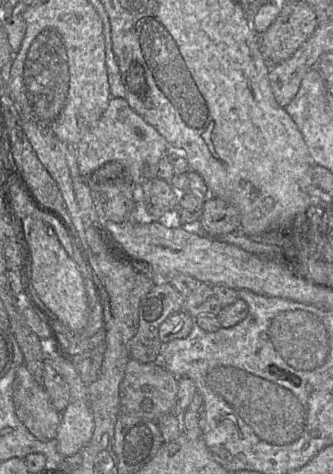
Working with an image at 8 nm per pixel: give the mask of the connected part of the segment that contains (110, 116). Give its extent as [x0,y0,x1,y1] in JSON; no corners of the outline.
[75,97,170,187]

